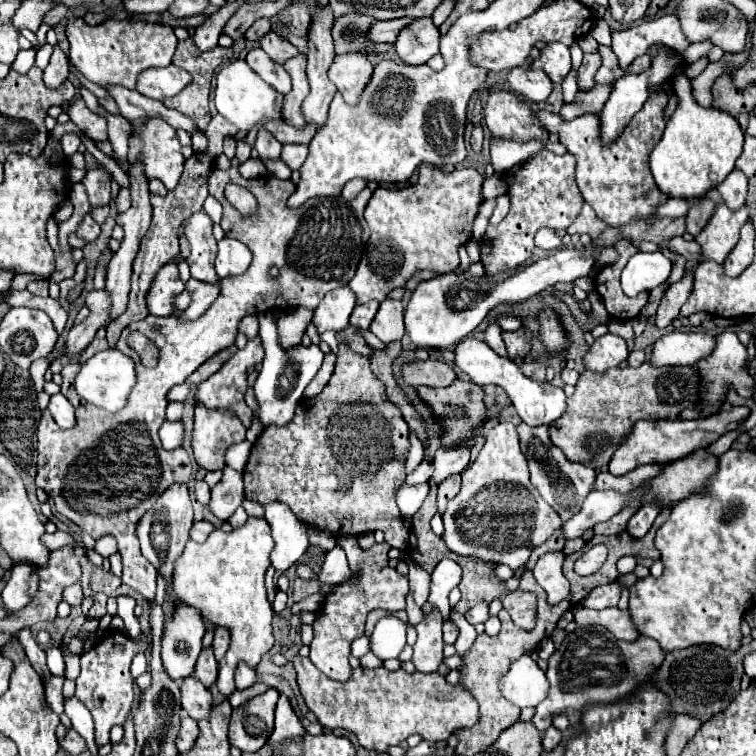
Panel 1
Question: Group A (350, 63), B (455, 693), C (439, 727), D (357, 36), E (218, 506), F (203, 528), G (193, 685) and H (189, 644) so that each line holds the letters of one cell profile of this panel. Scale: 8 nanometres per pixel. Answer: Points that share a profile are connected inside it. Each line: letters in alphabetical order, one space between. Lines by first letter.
A
B C
D
E
F
G
H

